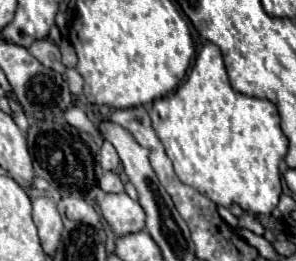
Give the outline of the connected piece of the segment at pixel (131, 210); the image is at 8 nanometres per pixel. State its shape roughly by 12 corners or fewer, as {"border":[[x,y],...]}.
{"border":[[123,194],[99,204],[115,236],[141,232],[145,212]]}

